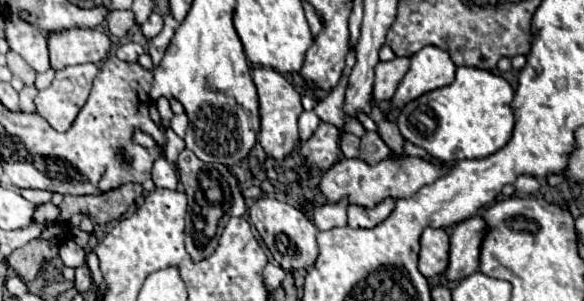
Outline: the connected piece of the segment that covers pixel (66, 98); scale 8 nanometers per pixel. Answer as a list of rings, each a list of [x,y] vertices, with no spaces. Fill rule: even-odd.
[[[95,63],[73,65],[57,71],[53,83],[35,97],[37,113],[57,131],[67,131],[85,105],[97,73],[99,67]]]

